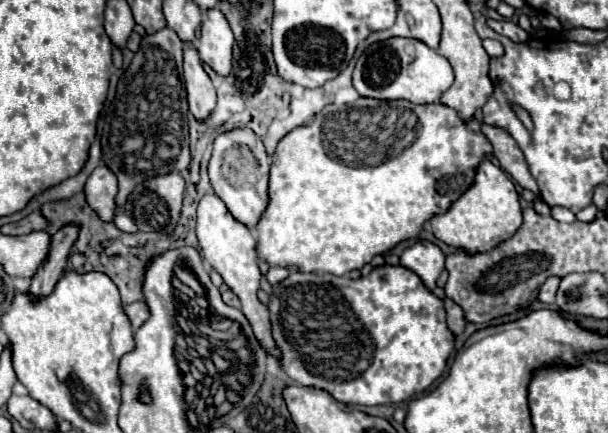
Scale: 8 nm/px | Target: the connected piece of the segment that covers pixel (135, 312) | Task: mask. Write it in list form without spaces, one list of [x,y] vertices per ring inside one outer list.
[[[143,300],[127,304],[127,306],[123,306],[123,310],[125,310],[125,314],[127,314],[127,318],[129,318],[131,326],[133,326],[133,330],[137,330],[141,326],[141,322],[145,322],[145,318],[149,318],[149,310],[147,310],[147,306],[145,306]]]

